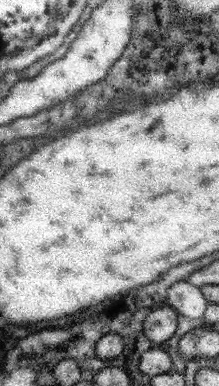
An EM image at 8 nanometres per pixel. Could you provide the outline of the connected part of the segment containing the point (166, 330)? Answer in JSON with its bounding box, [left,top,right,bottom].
[143,306,176,345]

